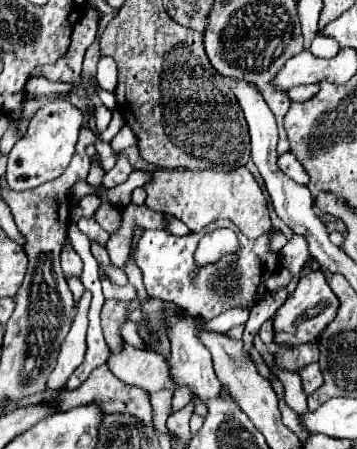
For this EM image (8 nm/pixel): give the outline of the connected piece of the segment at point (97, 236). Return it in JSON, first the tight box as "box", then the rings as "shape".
{"box":[77,218,109,246],"shape":[[[89,218],[89,220],[79,220],[79,222],[77,222],[77,228],[79,228],[91,242],[97,242],[97,244],[101,244],[101,246],[105,246],[105,242],[109,240],[109,234],[107,234],[93,218]]]}

